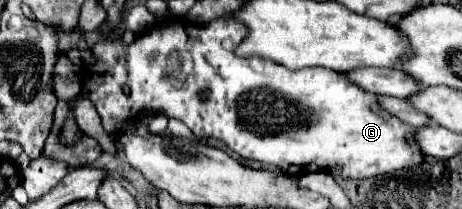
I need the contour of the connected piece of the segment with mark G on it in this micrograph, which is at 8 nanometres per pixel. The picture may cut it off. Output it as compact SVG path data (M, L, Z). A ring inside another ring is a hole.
M224 19L212 21L212 25L206 27L198 27L188 21L184 21L184 25L174 23L136 37L130 45L114 39L100 41L92 49L96 65L88 71L86 85L80 95L94 101L108 135L112 135L116 121L134 119L142 111L164 113L166 117L176 117L186 123L196 137L222 139L240 157L276 165L290 177L340 169L342 179L368 179L424 163L426 155L420 145L416 145L416 131L410 125L404 125L398 117L380 109L376 95L364 91L356 83L352 85L348 77L344 79L344 75L332 69L290 71L270 59L240 57L236 55L236 49L246 35L246 25L236 19ZM122 85L130 85L130 97L122 93ZM204 91L208 93L206 101L200 99L200 93Z

